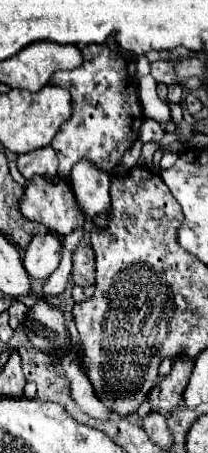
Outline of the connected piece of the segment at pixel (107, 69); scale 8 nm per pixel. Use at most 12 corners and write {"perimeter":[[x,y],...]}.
{"perimeter":[[115,39],[57,71],[71,119],[51,147],[61,179],[111,173],[139,139],[137,57]]}

